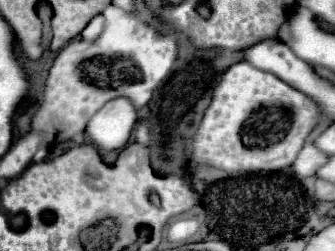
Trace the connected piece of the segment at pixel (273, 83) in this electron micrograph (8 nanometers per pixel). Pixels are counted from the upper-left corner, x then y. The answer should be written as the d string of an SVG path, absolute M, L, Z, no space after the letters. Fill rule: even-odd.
M238 62L238 64L230 66L222 74L222 78L214 84L212 102L206 108L198 130L192 136L192 160L196 164L212 166L212 168L218 168L224 172L244 172L244 174L282 172L284 168L288 168L294 162L294 158L302 150L306 136L312 132L314 124L316 124L316 104L308 96L290 88L288 84L284 84L270 72L262 72L246 62ZM262 108L288 110L290 128L286 130L282 140L268 144L266 148L244 146L242 136L240 136L244 122Z

